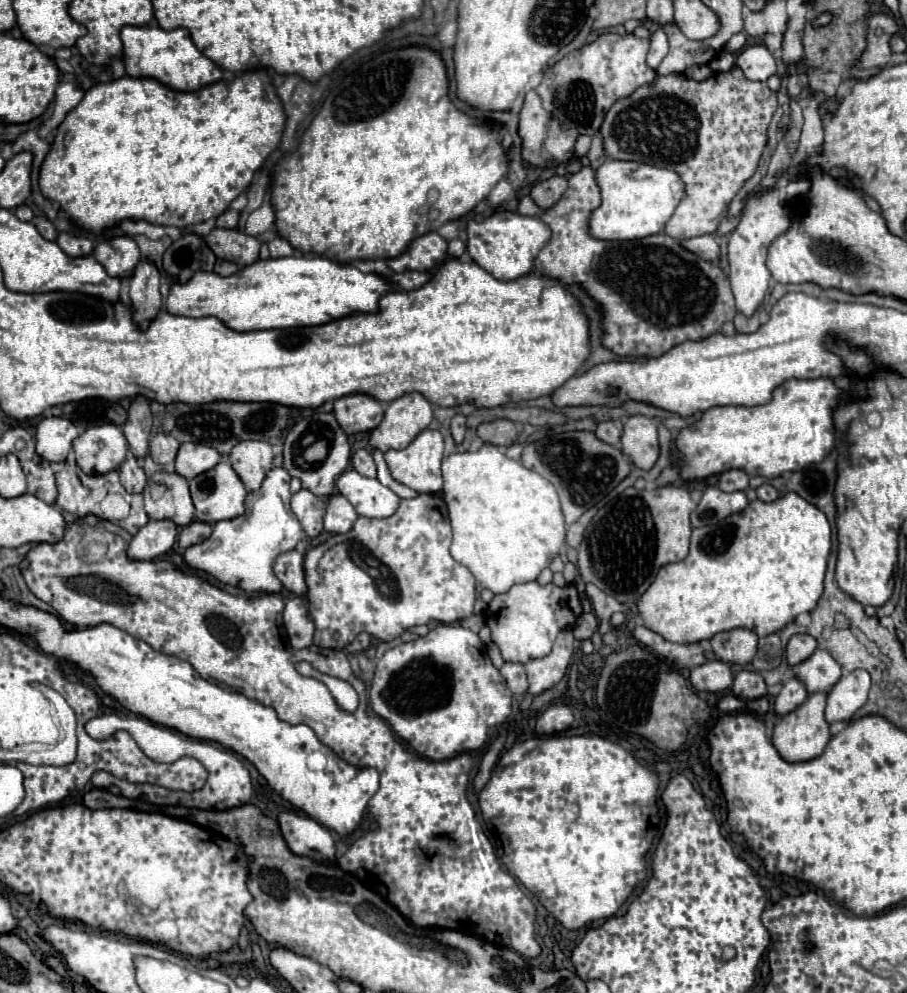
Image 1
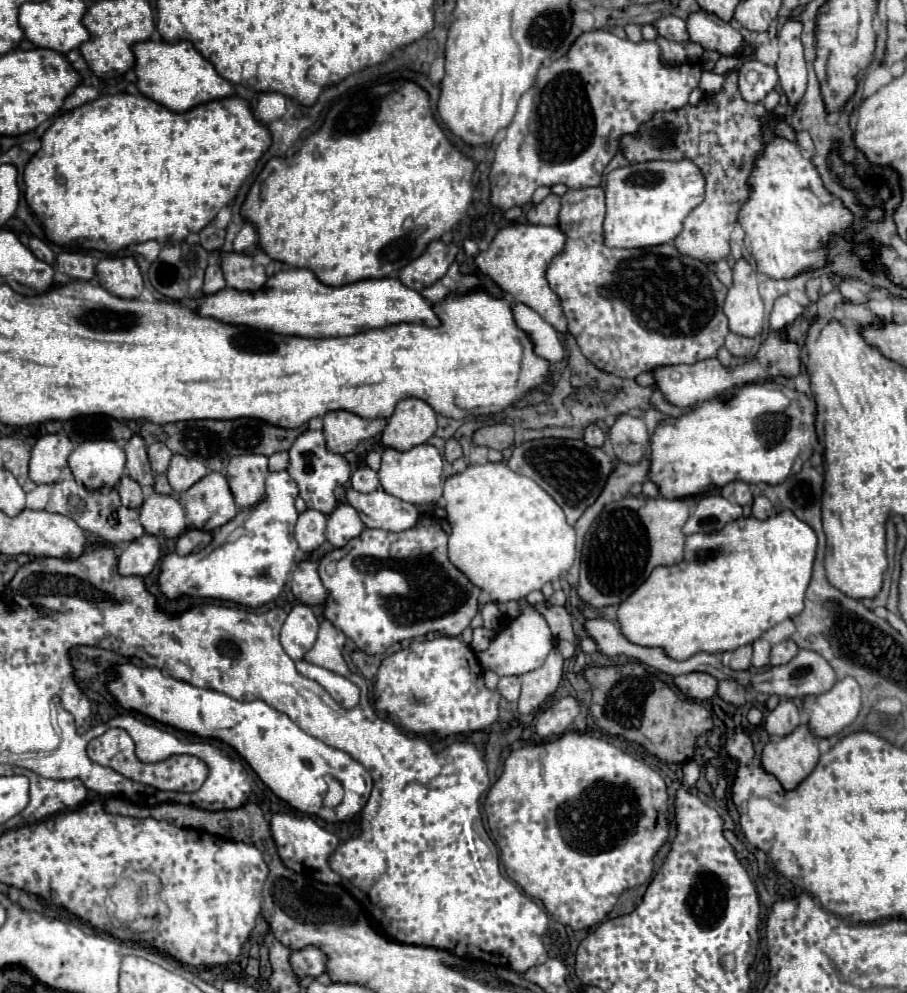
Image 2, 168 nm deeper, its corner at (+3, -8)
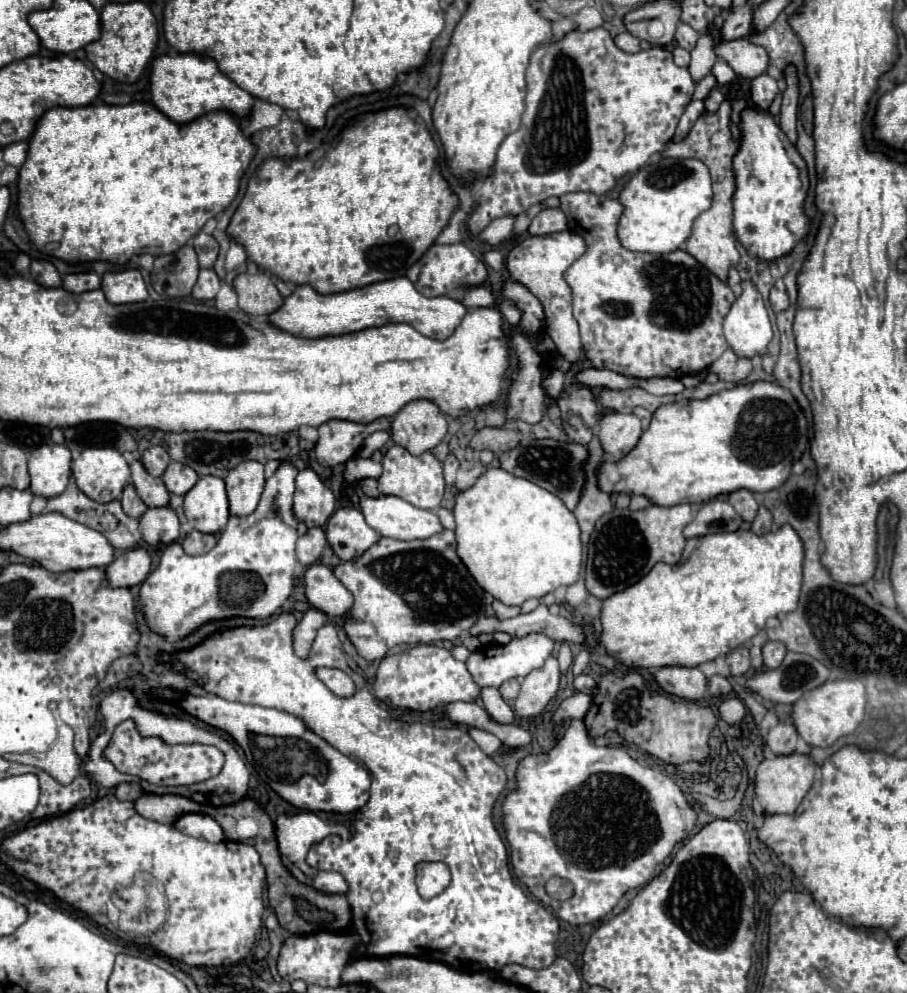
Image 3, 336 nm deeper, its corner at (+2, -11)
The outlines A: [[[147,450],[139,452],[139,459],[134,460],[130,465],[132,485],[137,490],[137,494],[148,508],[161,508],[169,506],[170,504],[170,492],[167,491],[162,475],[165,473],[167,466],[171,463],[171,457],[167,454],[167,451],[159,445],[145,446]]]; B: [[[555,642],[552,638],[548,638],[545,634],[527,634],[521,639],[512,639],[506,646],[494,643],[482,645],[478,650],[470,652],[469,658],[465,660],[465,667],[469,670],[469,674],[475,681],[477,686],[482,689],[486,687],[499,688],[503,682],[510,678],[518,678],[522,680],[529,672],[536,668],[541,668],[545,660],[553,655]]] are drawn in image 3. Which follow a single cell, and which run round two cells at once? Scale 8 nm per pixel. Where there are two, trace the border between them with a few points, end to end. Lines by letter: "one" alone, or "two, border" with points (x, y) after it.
A: two, border (139, 458), (140, 463), (152, 475), (161, 477)
B: one

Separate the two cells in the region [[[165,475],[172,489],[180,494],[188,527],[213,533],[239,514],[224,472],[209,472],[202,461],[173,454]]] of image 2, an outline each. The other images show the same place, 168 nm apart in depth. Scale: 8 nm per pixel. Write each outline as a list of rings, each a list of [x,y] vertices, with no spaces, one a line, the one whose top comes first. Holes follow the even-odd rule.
[[[173,454],[165,475],[172,489],[182,495],[208,473],[209,469],[202,461],[185,455]]]
[[[209,472],[180,495],[188,527],[213,533],[238,515],[224,472]]]

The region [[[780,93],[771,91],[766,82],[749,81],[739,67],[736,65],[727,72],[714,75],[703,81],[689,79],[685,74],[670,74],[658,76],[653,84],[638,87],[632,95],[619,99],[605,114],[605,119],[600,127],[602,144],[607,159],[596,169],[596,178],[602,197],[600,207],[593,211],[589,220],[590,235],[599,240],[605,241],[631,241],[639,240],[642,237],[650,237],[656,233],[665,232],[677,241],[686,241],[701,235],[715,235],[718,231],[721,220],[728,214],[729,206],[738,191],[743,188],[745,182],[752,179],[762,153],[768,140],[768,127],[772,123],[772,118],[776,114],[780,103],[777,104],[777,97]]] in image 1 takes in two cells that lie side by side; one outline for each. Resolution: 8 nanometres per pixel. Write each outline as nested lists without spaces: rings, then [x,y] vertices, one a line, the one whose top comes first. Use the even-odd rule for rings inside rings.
[[[736,65],[727,72],[720,73],[720,75],[714,75],[703,81],[689,79],[685,74],[658,76],[653,84],[638,87],[632,95],[617,100],[609,111],[607,111],[603,124],[600,127],[604,152],[607,158],[610,159],[635,161],[655,165],[655,167],[665,167],[667,169],[672,169],[672,171],[677,171],[677,173],[681,175],[684,186],[686,187],[686,196],[679,202],[675,213],[673,213],[671,219],[665,224],[664,232],[666,235],[670,235],[671,238],[677,239],[677,241],[686,241],[686,239],[699,237],[701,235],[715,235],[720,227],[721,220],[728,214],[729,206],[734,197],[738,195],[738,191],[743,188],[745,182],[752,179],[754,173],[757,172],[759,161],[761,160],[762,153],[768,140],[768,127],[770,126],[770,123],[772,123],[772,118],[774,118],[774,114],[776,114],[780,106],[780,103],[777,104],[777,97],[779,96],[780,93],[771,91],[771,88],[767,86],[766,82],[749,81]]]
[[[607,158],[596,169],[596,178],[601,191],[602,203],[591,214],[589,228],[590,235],[599,240],[625,242],[664,232],[665,224],[675,213],[679,202],[686,196],[686,187],[681,175],[665,167]]]

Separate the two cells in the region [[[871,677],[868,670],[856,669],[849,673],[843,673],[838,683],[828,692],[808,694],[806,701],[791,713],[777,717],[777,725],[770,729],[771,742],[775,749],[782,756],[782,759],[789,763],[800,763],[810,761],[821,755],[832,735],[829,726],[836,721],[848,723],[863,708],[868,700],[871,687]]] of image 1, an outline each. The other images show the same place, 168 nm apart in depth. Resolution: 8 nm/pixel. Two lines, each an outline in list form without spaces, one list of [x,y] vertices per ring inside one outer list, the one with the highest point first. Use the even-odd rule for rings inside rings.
[[[856,669],[843,673],[838,683],[827,692],[824,717],[827,723],[836,721],[848,723],[863,708],[868,700],[871,687],[871,677],[868,670]]]
[[[827,692],[808,694],[806,701],[791,713],[777,717],[777,725],[770,729],[771,742],[774,743],[775,749],[782,756],[782,759],[789,763],[800,763],[810,761],[821,755],[832,735],[829,731],[830,724],[824,717],[826,709]]]

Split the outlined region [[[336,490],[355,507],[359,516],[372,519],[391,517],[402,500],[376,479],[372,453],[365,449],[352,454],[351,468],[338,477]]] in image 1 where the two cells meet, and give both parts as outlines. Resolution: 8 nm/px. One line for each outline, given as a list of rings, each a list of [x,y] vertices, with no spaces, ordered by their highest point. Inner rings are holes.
[[[359,449],[352,454],[351,468],[357,473],[369,478],[376,478],[376,466],[372,453]]]
[[[347,469],[336,482],[336,490],[355,507],[359,516],[385,519],[396,513],[401,498],[376,478]]]

